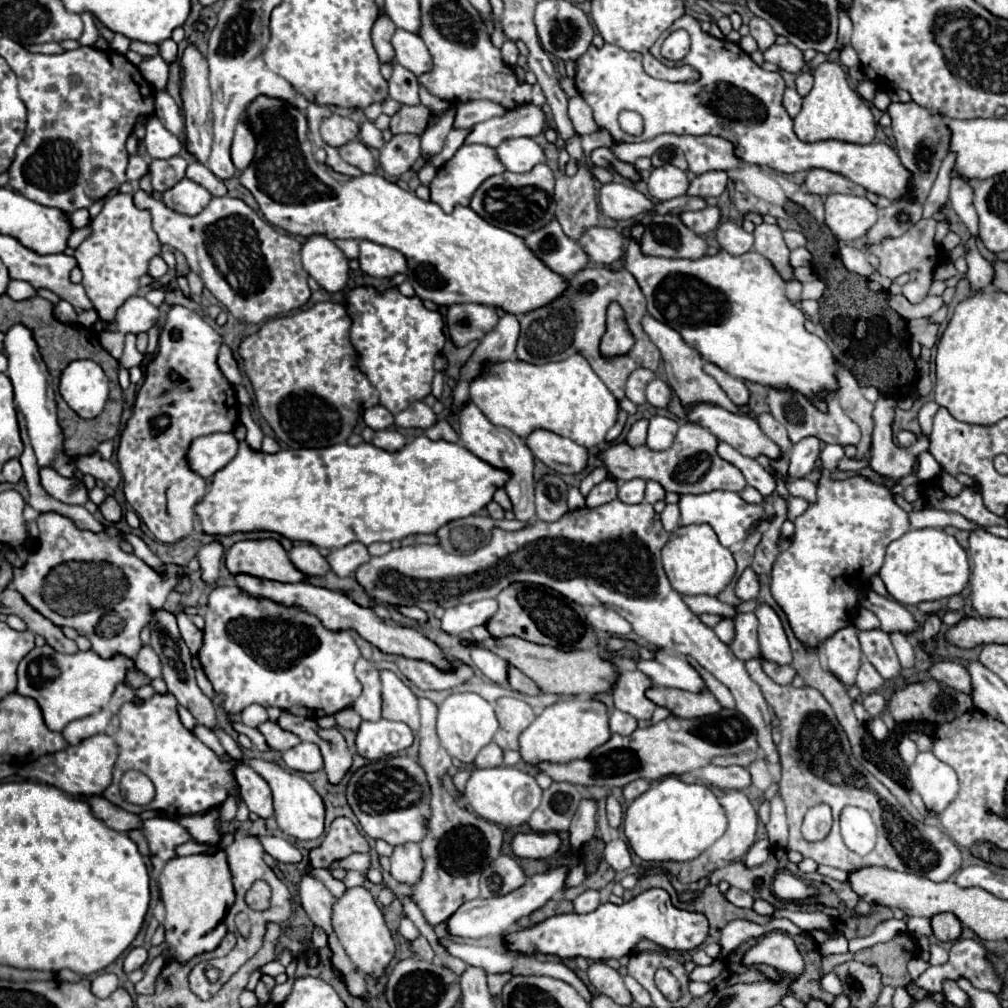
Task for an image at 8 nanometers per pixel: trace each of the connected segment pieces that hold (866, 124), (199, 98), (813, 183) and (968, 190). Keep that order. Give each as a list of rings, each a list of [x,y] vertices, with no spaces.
[[[823,62],[815,70],[815,84],[803,98],[803,108],[797,114],[795,134],[803,142],[819,140],[843,140],[853,144],[871,144],[875,138],[875,118],[867,102],[849,86],[843,68],[837,62]]]
[[[189,44],[181,58],[179,58],[179,68],[181,68],[181,100],[183,100],[183,118],[185,118],[185,148],[187,152],[201,164],[207,162],[211,146],[213,146],[213,114],[211,114],[211,90],[209,90],[209,80],[207,80],[207,58],[197,50],[195,44]]]
[[[809,170],[807,178],[805,178],[805,186],[809,188],[811,194],[819,194],[819,196],[827,196],[827,194],[855,194],[855,196],[865,196],[867,190],[855,182],[851,182],[849,178],[845,178],[843,174],[837,172],[829,172],[829,170]]]
[[[955,176],[951,180],[951,192],[949,192],[949,206],[957,212],[957,216],[963,220],[967,230],[971,232],[971,240],[977,240],[977,212],[973,208],[973,188],[969,182],[961,176]]]

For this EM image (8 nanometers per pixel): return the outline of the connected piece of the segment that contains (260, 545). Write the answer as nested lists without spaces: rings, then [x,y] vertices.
[[[243,540],[233,544],[225,554],[227,570],[237,574],[249,574],[255,578],[275,580],[275,582],[303,582],[301,574],[287,558],[283,546],[273,540]]]

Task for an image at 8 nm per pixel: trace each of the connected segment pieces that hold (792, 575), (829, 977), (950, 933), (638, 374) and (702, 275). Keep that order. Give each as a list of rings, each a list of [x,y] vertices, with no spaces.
[[[827,444],[821,450],[821,478],[817,482],[817,500],[795,518],[795,534],[789,546],[777,556],[771,572],[771,594],[783,608],[789,626],[799,642],[807,648],[817,648],[837,630],[851,626],[861,594],[869,588],[869,578],[875,576],[883,564],[885,548],[911,530],[909,514],[895,502],[895,494],[883,482],[871,482],[865,476],[833,480],[831,472],[843,458],[839,444]]]
[[[833,972],[825,974],[823,980],[821,980],[821,988],[827,990],[827,992],[831,992],[831,994],[835,994],[835,996],[841,994],[841,982],[839,982],[837,974],[833,974]]]
[[[949,912],[935,914],[931,918],[931,928],[933,928],[933,936],[939,942],[955,942],[961,936],[961,922],[957,920],[955,914]]]
[[[637,368],[629,380],[627,380],[627,398],[631,402],[635,402],[637,406],[639,404],[645,404],[645,386],[655,378],[655,374],[651,370],[645,370],[645,368]]]
[[[629,240],[625,252],[625,266],[635,276],[647,298],[647,312],[671,326],[681,334],[685,344],[695,348],[703,360],[717,364],[727,374],[757,382],[777,390],[797,390],[805,394],[819,410],[827,410],[827,402],[821,398],[823,392],[837,392],[837,376],[835,376],[835,356],[825,340],[805,330],[805,314],[787,300],[783,292],[783,278],[773,270],[773,264],[749,250],[741,256],[733,256],[725,250],[719,250],[715,256],[703,256],[697,260],[673,260],[673,258],[655,258],[643,256],[637,240]]]

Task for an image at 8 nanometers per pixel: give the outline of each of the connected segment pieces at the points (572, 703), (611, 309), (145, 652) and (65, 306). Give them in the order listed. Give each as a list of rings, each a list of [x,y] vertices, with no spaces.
[[[567,698],[547,706],[531,726],[519,738],[519,754],[525,764],[537,766],[541,762],[571,762],[577,758],[587,758],[591,750],[605,744],[611,738],[609,732],[609,712],[593,698]]]
[[[617,302],[607,306],[607,330],[601,338],[601,354],[603,358],[625,356],[635,344],[635,338],[625,322],[625,312]]]
[[[143,646],[137,656],[137,668],[143,670],[149,678],[161,678],[161,660],[153,652],[151,646]]]
[[[61,300],[55,306],[55,310],[57,310],[57,320],[59,322],[63,322],[63,324],[77,324],[77,312],[75,312],[75,308],[69,302]]]

